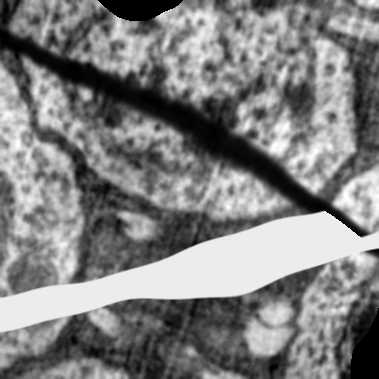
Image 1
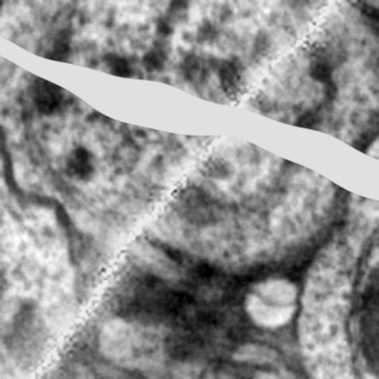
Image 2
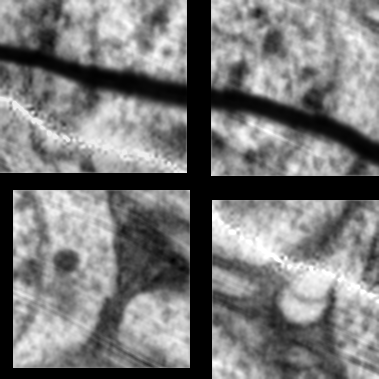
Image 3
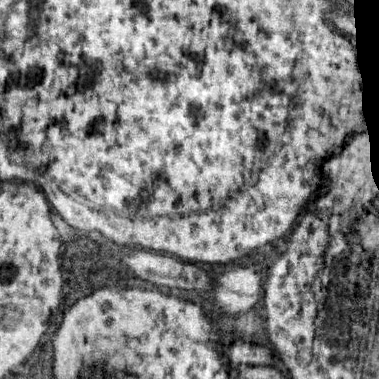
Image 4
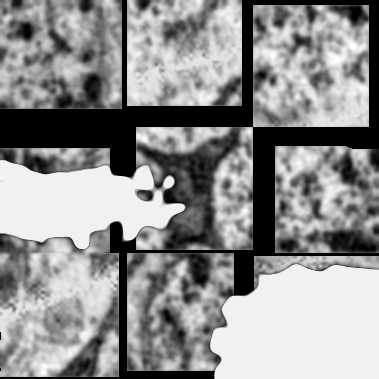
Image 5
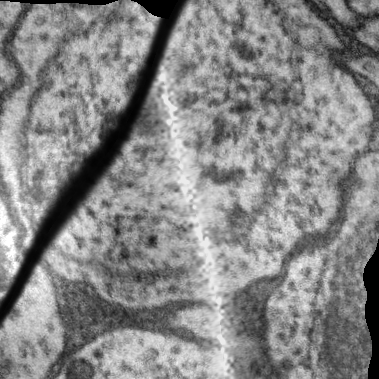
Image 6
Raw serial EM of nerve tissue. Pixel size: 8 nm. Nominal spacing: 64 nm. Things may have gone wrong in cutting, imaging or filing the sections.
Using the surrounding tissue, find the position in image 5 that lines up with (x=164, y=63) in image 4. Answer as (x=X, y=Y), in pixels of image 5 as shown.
(x=365, y=232)

